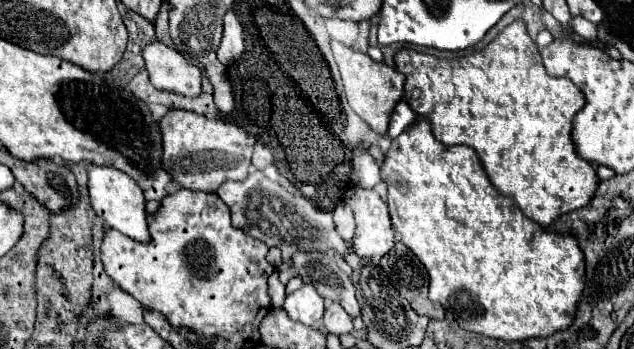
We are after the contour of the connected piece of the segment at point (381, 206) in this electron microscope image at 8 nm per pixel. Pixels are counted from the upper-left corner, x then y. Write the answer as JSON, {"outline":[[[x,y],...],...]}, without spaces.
{"outline":[[[359,186],[352,187],[347,192],[345,202],[351,206],[351,210],[355,214],[355,224],[357,224],[355,236],[353,236],[353,252],[357,256],[365,256],[365,258],[381,258],[381,256],[385,256],[395,244],[387,204],[381,200],[381,196],[375,190]]]}

